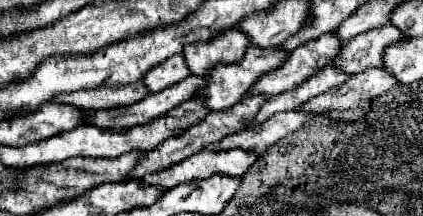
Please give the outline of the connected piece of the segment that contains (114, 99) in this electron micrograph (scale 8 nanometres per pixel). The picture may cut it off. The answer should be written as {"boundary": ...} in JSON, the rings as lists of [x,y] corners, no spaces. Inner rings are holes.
{"boundary":[[[140,81],[140,83],[130,83],[124,87],[98,87],[92,91],[74,91],[72,95],[58,95],[56,101],[76,105],[80,109],[98,111],[98,109],[128,107],[132,103],[138,103],[146,95],[150,95],[150,91]]]}

